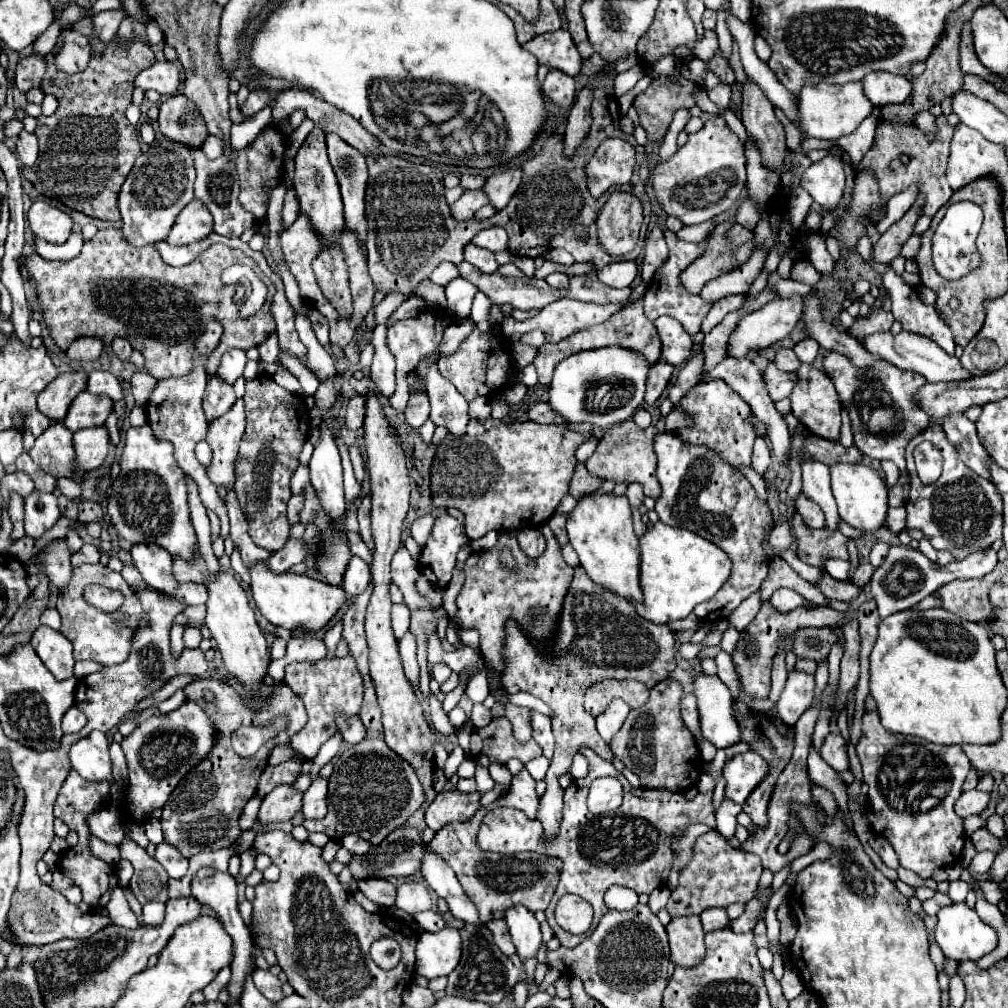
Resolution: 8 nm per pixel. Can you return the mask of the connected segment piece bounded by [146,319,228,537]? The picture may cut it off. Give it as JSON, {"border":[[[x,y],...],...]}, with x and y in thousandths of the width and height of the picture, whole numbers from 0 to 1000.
{"border":[[[208,316],[206,324],[202,326],[202,330],[198,332],[198,336],[194,338],[194,344],[192,344],[192,366],[183,374],[169,374],[169,376],[155,378],[155,384],[151,386],[149,396],[145,400],[145,412],[147,412],[147,420],[149,420],[155,436],[163,436],[163,438],[169,438],[173,441],[173,455],[175,455],[177,463],[196,479],[200,499],[218,513],[218,517],[220,517],[220,529],[218,531],[224,533],[226,531],[224,501],[218,495],[218,491],[214,487],[214,481],[206,475],[204,463],[198,461],[192,453],[192,443],[198,436],[202,436],[204,422],[206,422],[204,416],[202,416],[202,406],[200,406],[200,392],[202,392],[204,378],[206,378],[204,358],[206,358],[206,352],[214,346],[218,334],[220,334],[218,316]]]}

